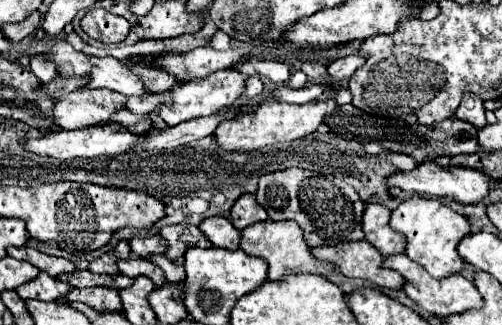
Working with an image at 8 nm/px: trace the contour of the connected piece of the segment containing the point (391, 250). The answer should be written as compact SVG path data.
M368 203L362 215L364 239L370 241L384 257L404 253L404 237L390 229L390 209L378 203Z

